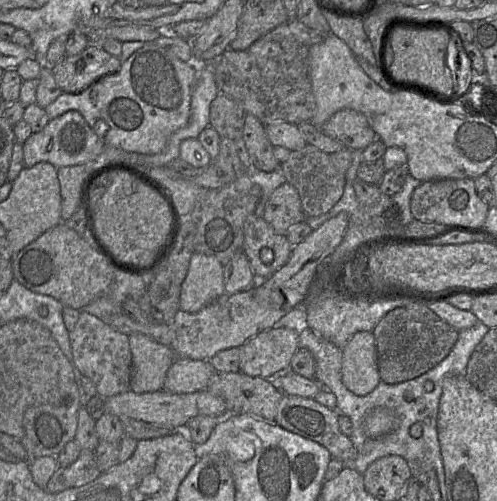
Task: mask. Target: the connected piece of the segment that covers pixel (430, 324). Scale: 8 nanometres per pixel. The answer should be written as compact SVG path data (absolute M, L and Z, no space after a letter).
M412 301L407 306L388 312L374 328L373 335L380 379L386 384L397 384L419 377L438 365L455 345L459 331L431 311L425 303Z

